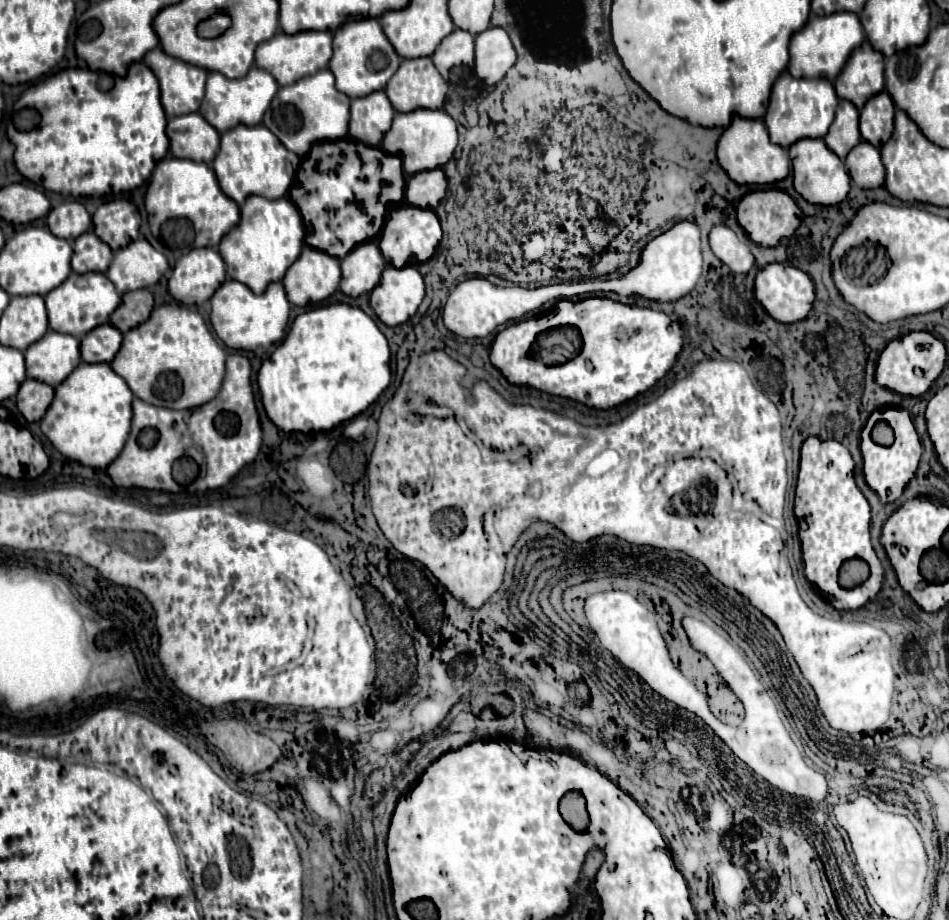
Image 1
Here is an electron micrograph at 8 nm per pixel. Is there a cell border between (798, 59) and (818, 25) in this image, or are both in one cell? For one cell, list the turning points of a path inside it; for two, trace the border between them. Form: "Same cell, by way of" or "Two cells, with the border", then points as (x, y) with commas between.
Same cell, by way of (809, 29)

